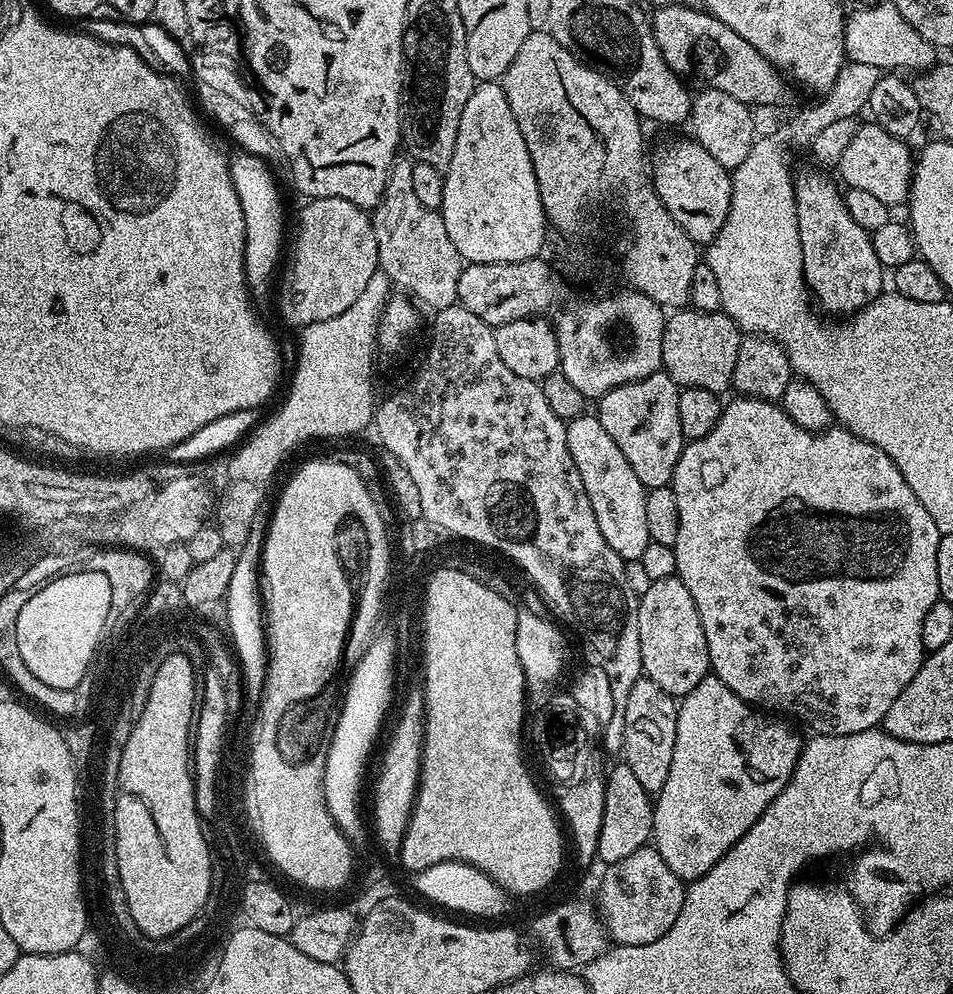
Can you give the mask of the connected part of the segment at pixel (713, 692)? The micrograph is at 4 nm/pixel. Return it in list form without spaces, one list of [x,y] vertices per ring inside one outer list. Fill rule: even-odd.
[[[711,674],[702,678],[702,682],[698,682],[698,686],[694,686],[694,690],[690,690],[690,694],[682,697],[676,710],[676,717],[678,718],[678,730],[674,734],[674,759],[670,761],[670,774],[666,774],[665,785],[654,796],[652,840],[655,841],[654,846],[658,850],[658,854],[662,854],[662,862],[666,862],[666,866],[670,866],[670,870],[674,870],[674,874],[679,880],[691,882],[697,880],[702,874],[706,874],[706,870],[710,870],[710,866],[717,864],[739,842],[742,834],[746,834],[746,830],[750,830],[750,826],[754,826],[754,822],[758,822],[758,818],[768,809],[770,802],[774,802],[774,798],[778,798],[778,794],[782,794],[782,790],[790,782],[790,778],[798,766],[802,739],[800,740],[799,734],[794,729],[787,728],[780,721],[783,719],[773,718],[760,710],[753,710],[745,704],[742,698],[738,698],[738,694],[734,694],[734,690],[730,690],[730,686],[726,686],[726,682],[722,682],[717,676]]]

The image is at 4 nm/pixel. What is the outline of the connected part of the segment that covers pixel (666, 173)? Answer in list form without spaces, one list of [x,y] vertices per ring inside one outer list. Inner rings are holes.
[[[695,138],[687,139],[668,140],[665,144],[657,146],[653,156],[651,153],[652,188],[658,194],[662,206],[666,206],[670,218],[674,218],[674,222],[678,222],[678,226],[682,226],[682,230],[686,230],[686,234],[697,246],[707,246],[711,244],[716,236],[716,231],[728,217],[728,203],[732,197],[732,177],[729,169],[724,168],[722,162],[716,161],[706,150],[702,150],[702,146]]]

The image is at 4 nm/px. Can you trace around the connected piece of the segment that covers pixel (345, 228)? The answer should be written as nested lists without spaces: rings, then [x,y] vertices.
[[[325,196],[309,199],[305,204],[308,205],[301,210],[300,221],[296,224],[296,249],[292,252],[292,261],[288,269],[287,264],[283,269],[274,296],[281,318],[295,330],[303,330],[314,322],[326,322],[326,318],[338,318],[338,314],[350,310],[380,267],[372,217],[365,209],[354,206],[354,202],[346,202],[346,198]]]

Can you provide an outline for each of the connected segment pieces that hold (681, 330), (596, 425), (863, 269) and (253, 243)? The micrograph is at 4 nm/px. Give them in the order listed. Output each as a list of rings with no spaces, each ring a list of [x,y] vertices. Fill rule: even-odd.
[[[688,306],[676,310],[664,321],[662,368],[681,389],[697,388],[724,394],[732,388],[734,362],[738,362],[740,327],[722,310],[701,312]]]
[[[585,414],[567,421],[566,446],[570,446],[570,458],[574,458],[578,474],[582,474],[582,486],[586,486],[594,518],[598,518],[598,530],[602,530],[606,546],[610,546],[610,550],[624,561],[640,560],[642,550],[646,550],[650,540],[650,529],[646,527],[648,493],[644,484],[638,482],[638,474],[634,474],[622,450],[618,450],[610,433],[602,427],[599,415]]]
[[[797,171],[794,176],[794,218],[798,222],[798,238],[802,242],[804,282],[808,285],[811,299],[825,313],[833,312],[836,315],[833,317],[844,318],[851,313],[859,312],[885,291],[886,269],[878,262],[878,254],[874,254],[870,233],[858,226],[858,222],[854,222],[853,215],[846,208],[841,185],[824,173],[827,171],[816,171],[820,172]]]
[[[236,150],[236,153],[228,156],[228,169],[230,182],[242,206],[242,218],[246,222],[244,280],[248,283],[251,299],[257,305],[264,304],[267,300],[269,303],[278,280],[278,269],[281,267],[280,251],[284,248],[284,204],[280,201],[281,185],[265,160],[243,150]]]

